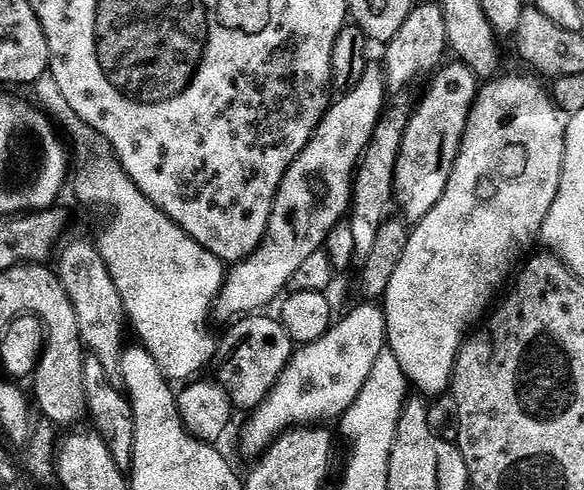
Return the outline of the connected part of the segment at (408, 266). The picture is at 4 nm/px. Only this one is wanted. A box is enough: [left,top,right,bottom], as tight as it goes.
[381,74,567,398]

